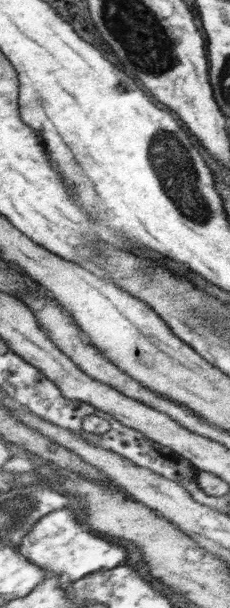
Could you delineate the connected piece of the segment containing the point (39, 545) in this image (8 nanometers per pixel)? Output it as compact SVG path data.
M66 508L47 513L36 521L17 548L22 557L59 577L59 585L64 586L90 573L114 569L125 563L128 555L126 548L105 541L105 537L100 539L99 533L78 521L76 515Z

